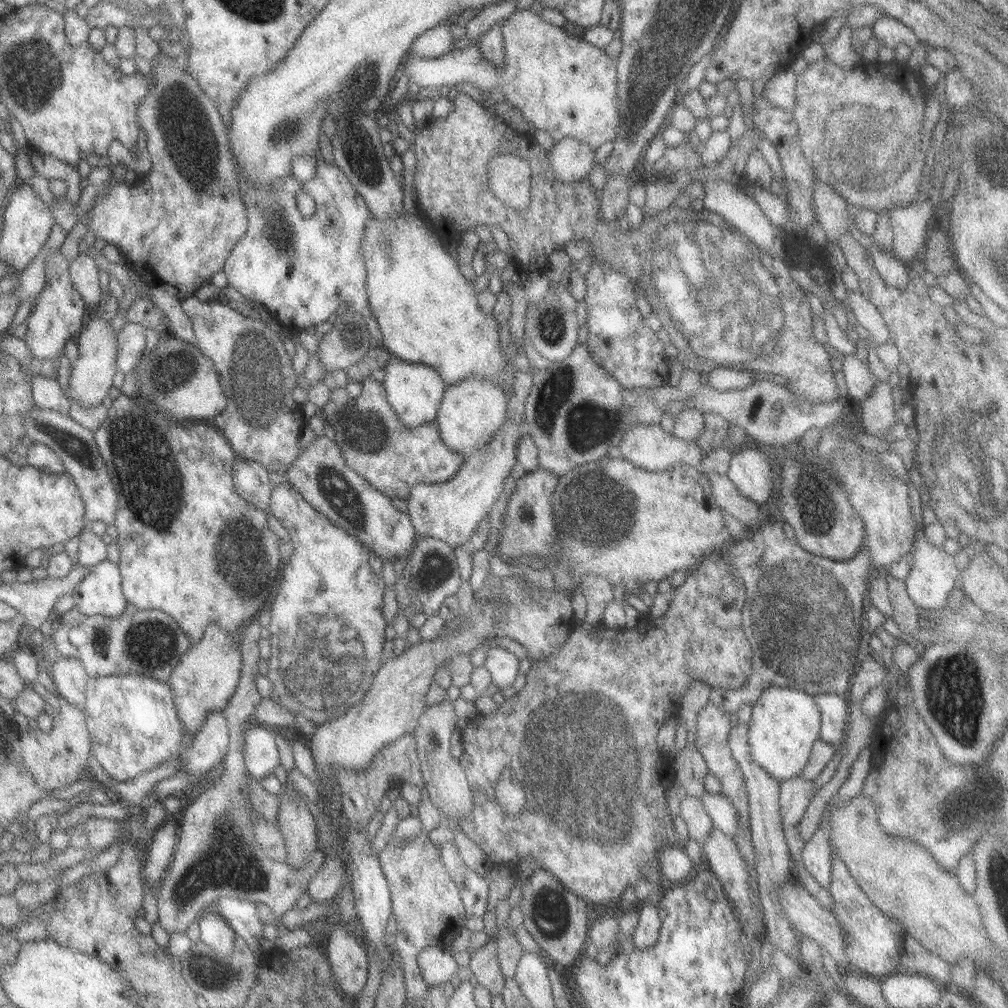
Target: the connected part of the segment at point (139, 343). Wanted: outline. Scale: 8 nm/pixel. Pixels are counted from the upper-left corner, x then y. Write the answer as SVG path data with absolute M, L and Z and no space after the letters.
M125 322L116 333L116 371L125 375L134 370L145 347L145 328L141 324Z

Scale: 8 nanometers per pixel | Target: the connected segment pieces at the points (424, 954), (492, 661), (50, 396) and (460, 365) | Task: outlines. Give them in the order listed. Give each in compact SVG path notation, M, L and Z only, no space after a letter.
M427 946L418 954L416 963L426 985L438 990L439 986L455 974L462 974L454 958L440 946Z
M491 646L485 652L485 659L482 666L487 670L490 683L496 686L498 691L511 686L518 675L517 658L507 650Z
M33 375L29 388L33 407L67 416L69 399L67 400L64 391L51 376Z
M404 211L403 214L396 216L393 220L377 220L370 216L370 219L366 222L363 229L360 251L366 270L365 290L367 293L368 307L378 324L380 335L382 336L381 346L383 346L390 355L393 355L399 360L407 361L410 364L421 363L435 369L435 372L438 372L438 375L441 377L444 386L453 385L459 383L460 380L478 376L478 378L482 378L483 380L495 385L495 387L498 387L502 391L512 390L514 368L509 364L509 362L512 361L512 357L507 356L507 354L505 354L506 350L499 345L497 339L499 334L498 322L490 314L484 313L477 306L477 292L473 288L471 282L467 281L463 275L459 273L459 270L457 269L458 263L445 250L443 250L439 243L439 239L433 237L430 231L426 231L421 223L422 221L419 219L418 215L407 214Z

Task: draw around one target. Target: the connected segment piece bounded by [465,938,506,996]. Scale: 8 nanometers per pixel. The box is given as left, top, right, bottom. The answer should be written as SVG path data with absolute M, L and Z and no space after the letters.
M489 938L481 948L471 952L465 976L475 985L483 986L492 996L497 996L506 981L497 962L496 940Z

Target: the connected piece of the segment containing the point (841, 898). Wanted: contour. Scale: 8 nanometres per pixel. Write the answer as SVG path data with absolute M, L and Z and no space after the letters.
M832 850L829 872L827 890L833 898L831 916L840 922L845 954L850 958L850 966L855 968L853 973L861 972L863 975L879 979L887 976L898 965L899 940L903 936L903 929L871 905L841 863L840 858Z

